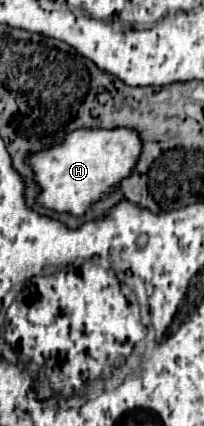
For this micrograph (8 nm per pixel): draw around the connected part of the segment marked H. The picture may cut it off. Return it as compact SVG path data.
M80 129L66 135L62 145L28 157L36 173L36 181L42 187L38 203L54 211L82 215L94 201L112 191L122 177L130 175L140 151L142 141L138 141L138 133L134 133L134 129Z

